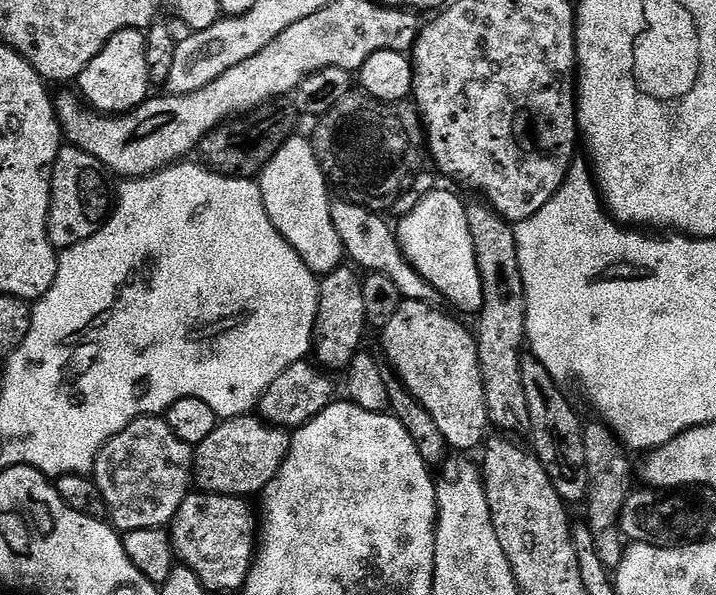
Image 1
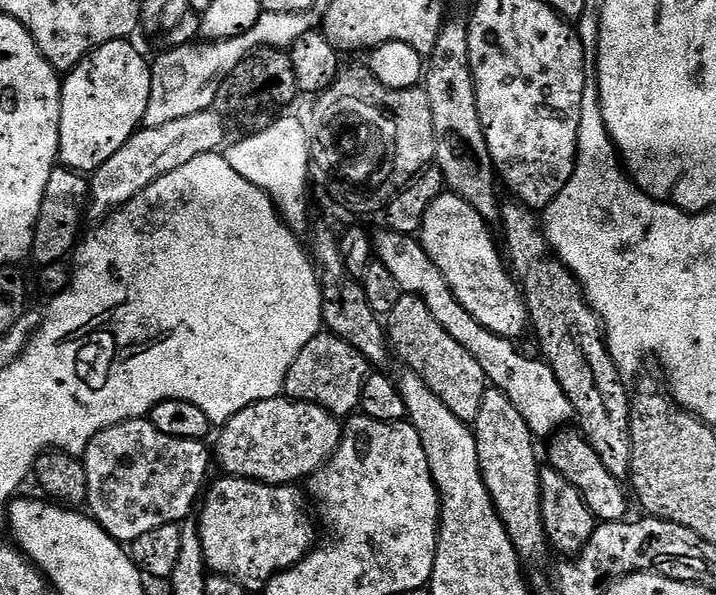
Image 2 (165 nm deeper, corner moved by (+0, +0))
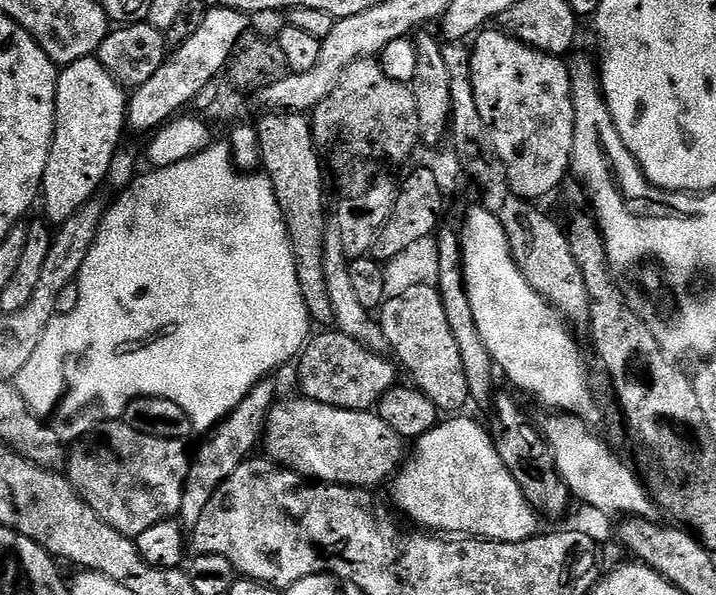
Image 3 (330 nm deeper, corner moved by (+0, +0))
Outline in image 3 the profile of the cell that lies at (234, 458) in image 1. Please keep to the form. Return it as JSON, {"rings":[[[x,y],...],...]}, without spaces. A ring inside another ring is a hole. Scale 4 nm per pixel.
{"rings":[[[281,399],[270,410],[262,437],[267,459],[281,468],[291,468],[312,482],[347,484],[350,488],[365,490],[387,485],[400,471],[406,459],[406,441],[394,434],[375,411],[355,412],[299,399]]]}

